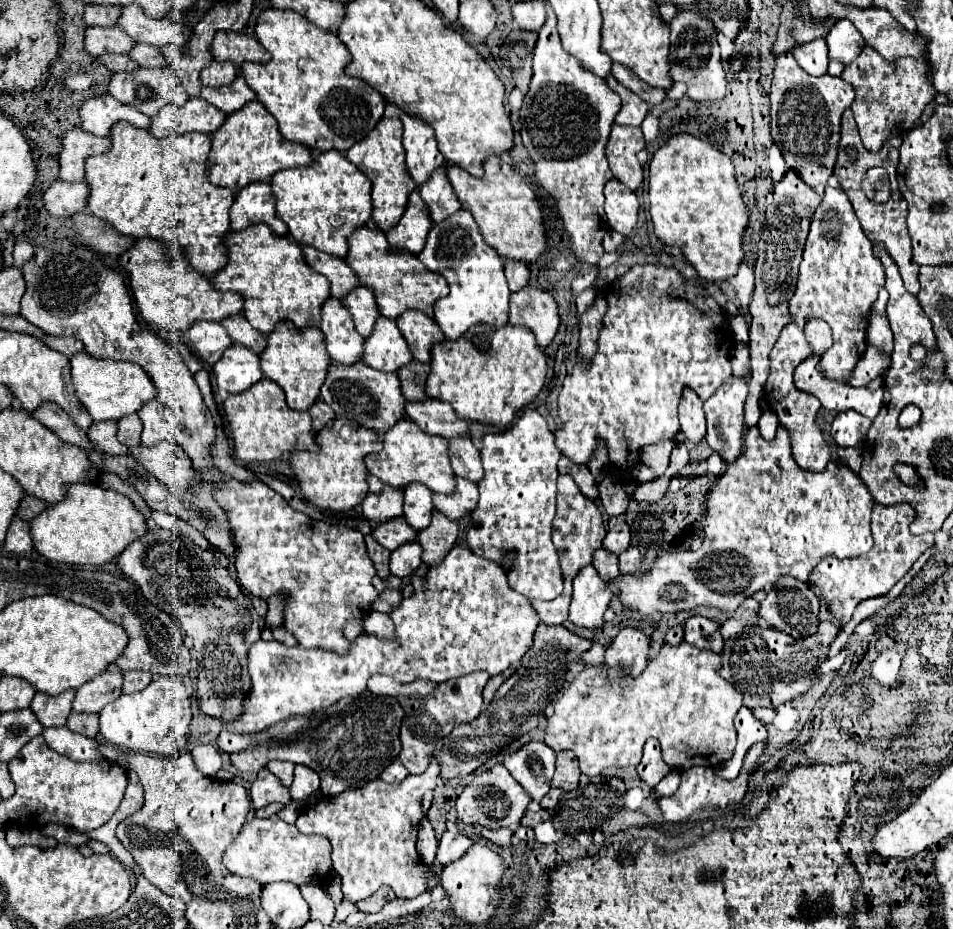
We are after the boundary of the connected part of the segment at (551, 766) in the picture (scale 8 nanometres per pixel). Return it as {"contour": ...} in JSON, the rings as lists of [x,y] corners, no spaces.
{"contour":[[[539,740],[525,744],[521,750],[507,754],[503,764],[511,776],[531,794],[533,802],[539,802],[551,790],[551,778],[555,772],[555,752]]]}

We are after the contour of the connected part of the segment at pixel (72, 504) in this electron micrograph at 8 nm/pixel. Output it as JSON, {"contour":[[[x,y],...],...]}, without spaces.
{"contour":[[[95,484],[69,486],[65,502],[53,504],[31,522],[33,542],[39,554],[47,560],[65,564],[103,566],[115,560],[131,542],[147,534],[147,520],[135,504],[119,494]]]}

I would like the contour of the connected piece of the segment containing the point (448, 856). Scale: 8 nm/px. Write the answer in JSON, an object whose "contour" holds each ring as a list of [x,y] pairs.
{"contour":[[[443,832],[441,840],[439,840],[439,848],[437,848],[437,862],[447,866],[449,862],[455,862],[457,858],[461,858],[469,846],[473,844],[473,840],[469,840],[467,836],[459,834],[459,832]]]}

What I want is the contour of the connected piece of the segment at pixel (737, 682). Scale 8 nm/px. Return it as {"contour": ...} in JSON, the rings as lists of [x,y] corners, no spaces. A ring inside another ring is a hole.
{"contour":[[[821,622],[815,636],[805,642],[793,642],[789,634],[775,628],[745,626],[737,636],[723,644],[721,676],[743,694],[743,706],[773,708],[793,700],[809,690],[809,684],[817,680],[817,668],[827,658],[829,644],[837,636],[839,628],[831,622]]]}

